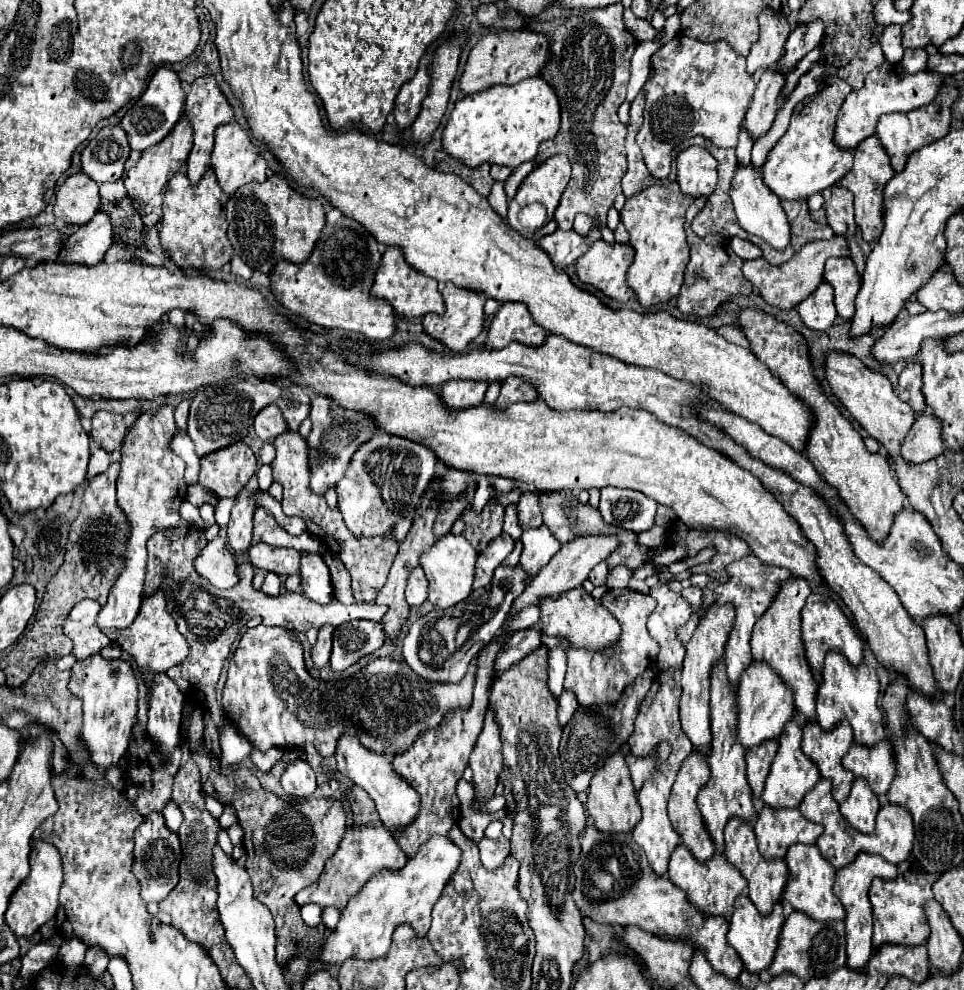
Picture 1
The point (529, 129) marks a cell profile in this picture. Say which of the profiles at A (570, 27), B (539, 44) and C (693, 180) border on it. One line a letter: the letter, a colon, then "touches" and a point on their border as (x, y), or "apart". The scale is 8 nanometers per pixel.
A: touches (559, 113)
B: touches (500, 84)
C: apart

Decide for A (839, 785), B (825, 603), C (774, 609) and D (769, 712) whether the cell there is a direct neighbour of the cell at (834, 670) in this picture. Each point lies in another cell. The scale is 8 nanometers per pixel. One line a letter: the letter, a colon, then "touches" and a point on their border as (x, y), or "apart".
A: touches (836, 724)
B: touches (842, 654)
C: touches (815, 700)
D: apart

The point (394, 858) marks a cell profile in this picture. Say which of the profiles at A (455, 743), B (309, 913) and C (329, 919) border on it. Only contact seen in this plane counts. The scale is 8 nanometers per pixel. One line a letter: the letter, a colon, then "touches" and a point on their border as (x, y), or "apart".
A: touches (400, 845)
B: touches (313, 903)
C: touches (332, 906)

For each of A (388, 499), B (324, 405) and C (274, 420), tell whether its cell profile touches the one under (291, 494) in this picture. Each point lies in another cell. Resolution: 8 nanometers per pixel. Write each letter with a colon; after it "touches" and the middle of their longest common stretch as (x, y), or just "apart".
A: touches (352, 532)
B: touches (309, 471)
C: touches (279, 434)

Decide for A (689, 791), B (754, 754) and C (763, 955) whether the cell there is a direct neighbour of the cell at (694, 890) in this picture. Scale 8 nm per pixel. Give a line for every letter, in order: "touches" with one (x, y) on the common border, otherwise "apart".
A: touches (694, 855)
B: apart
C: touches (734, 903)

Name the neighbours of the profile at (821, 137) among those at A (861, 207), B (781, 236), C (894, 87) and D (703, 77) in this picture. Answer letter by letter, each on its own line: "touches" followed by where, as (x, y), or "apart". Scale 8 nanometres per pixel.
A: touches (849, 170)
B: touches (768, 186)
C: touches (835, 124)
D: apart

